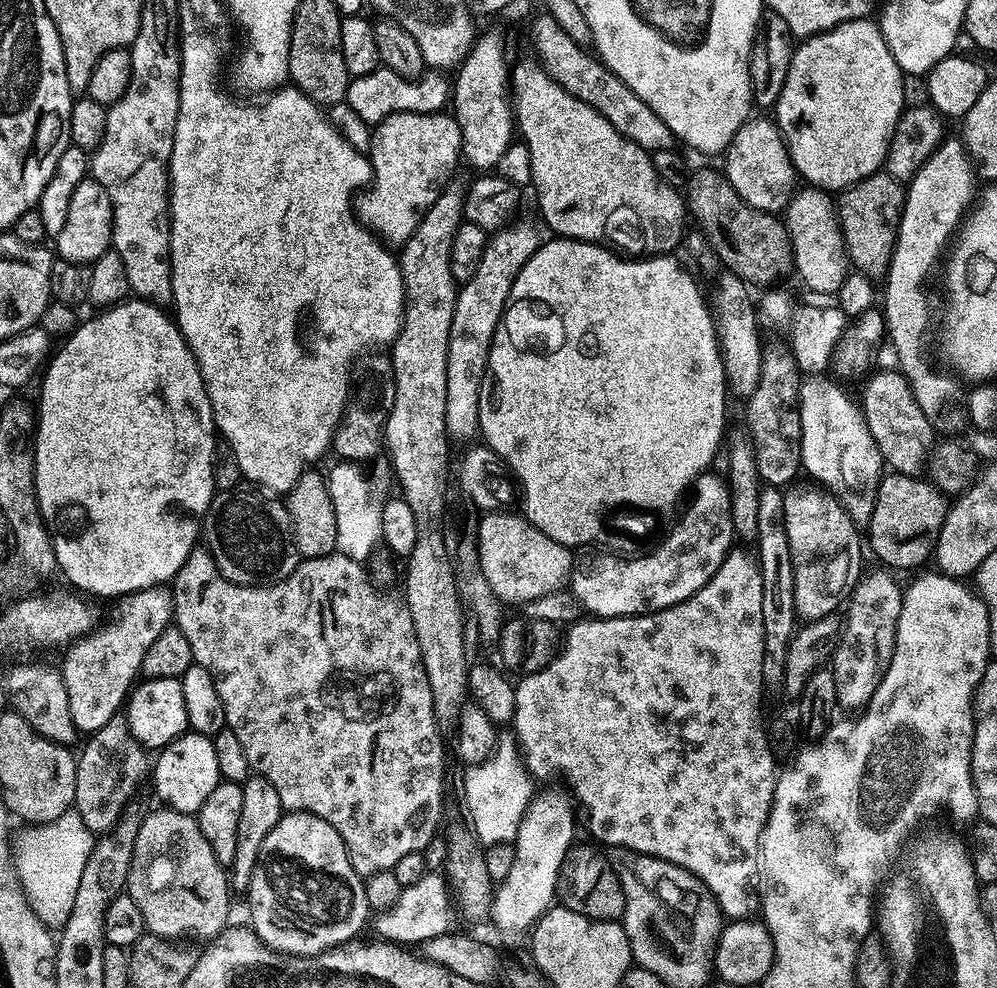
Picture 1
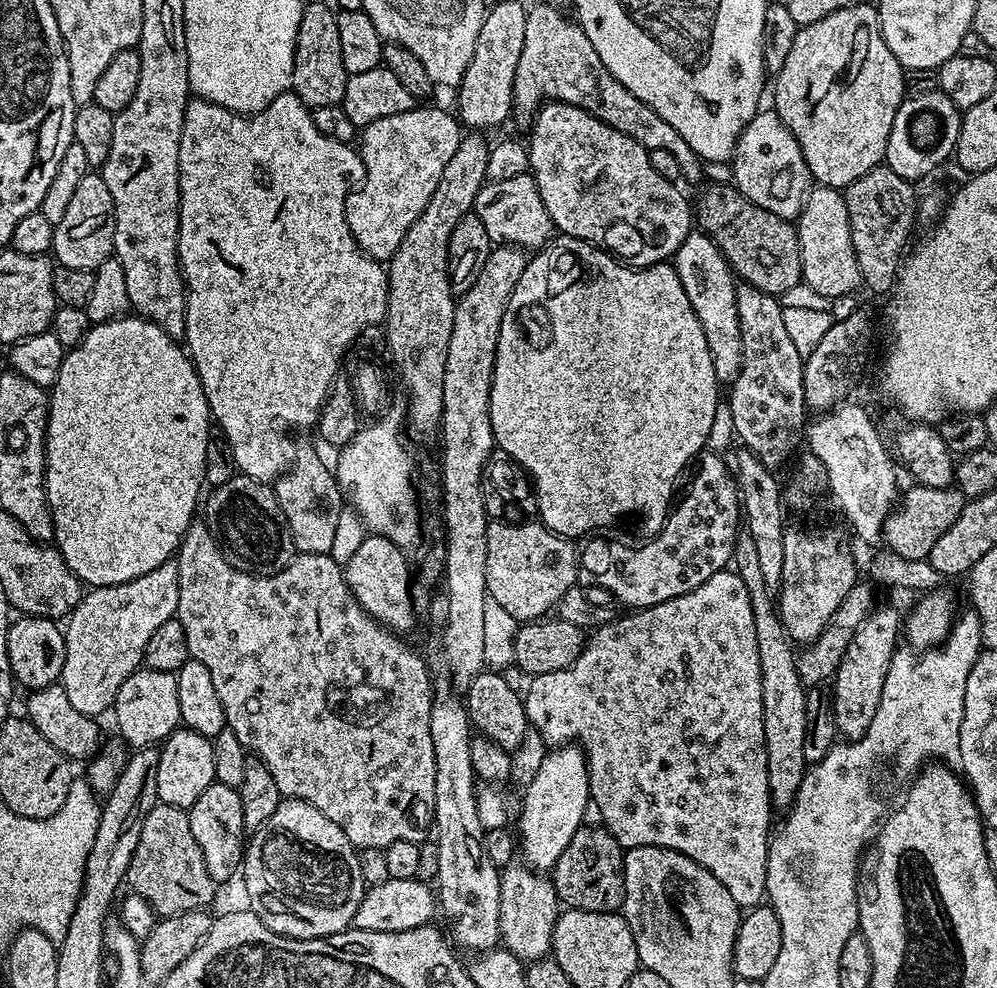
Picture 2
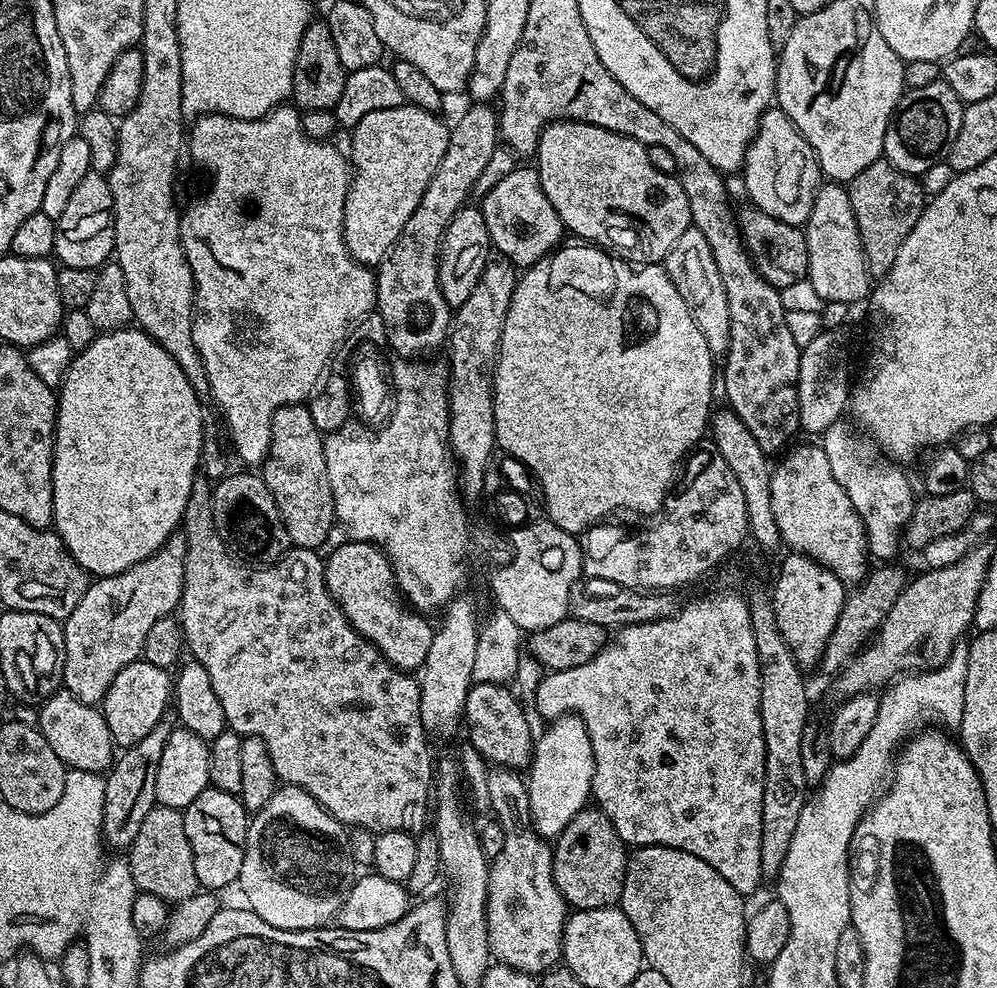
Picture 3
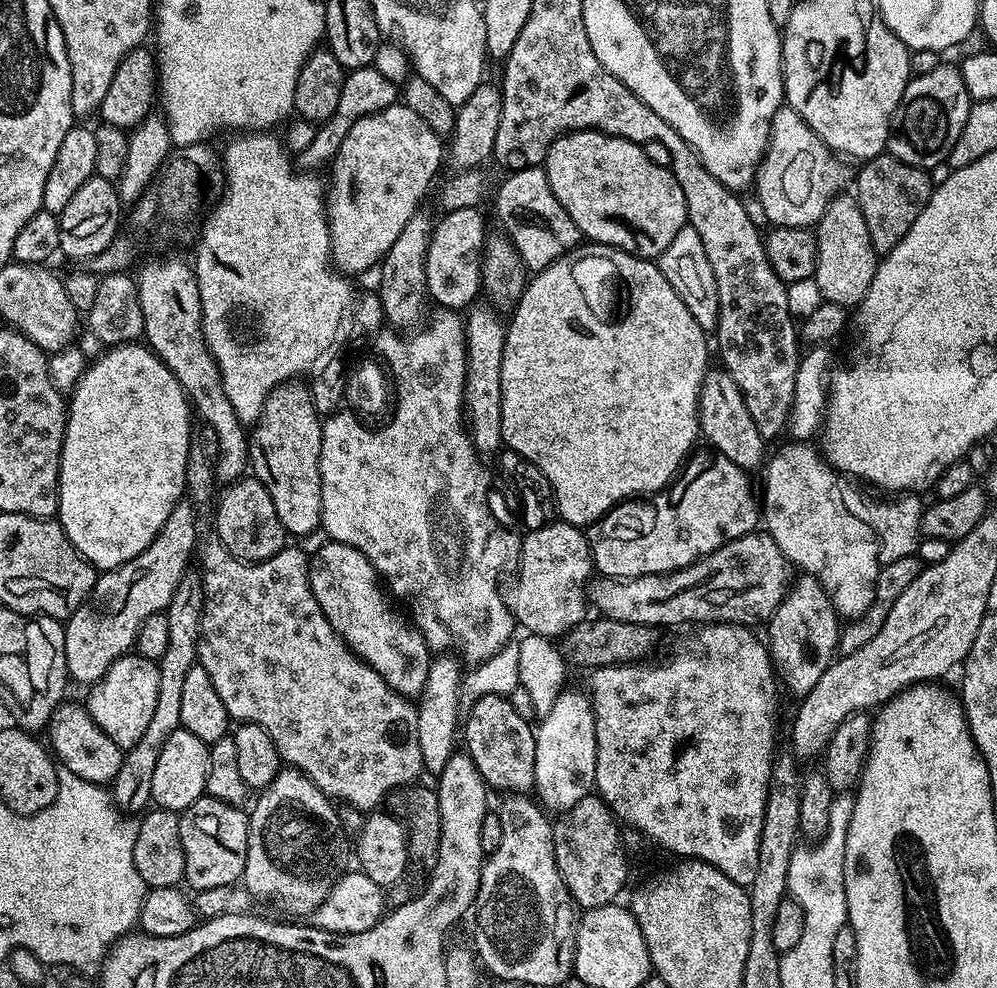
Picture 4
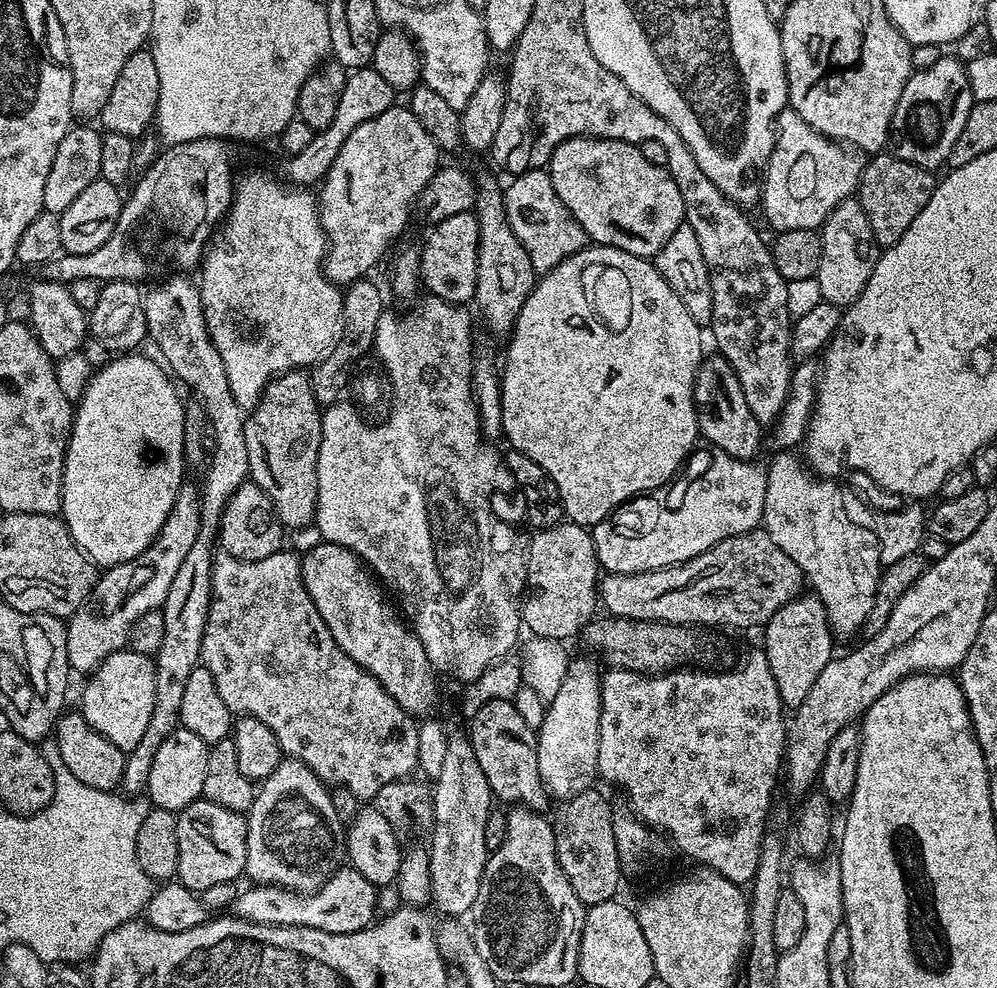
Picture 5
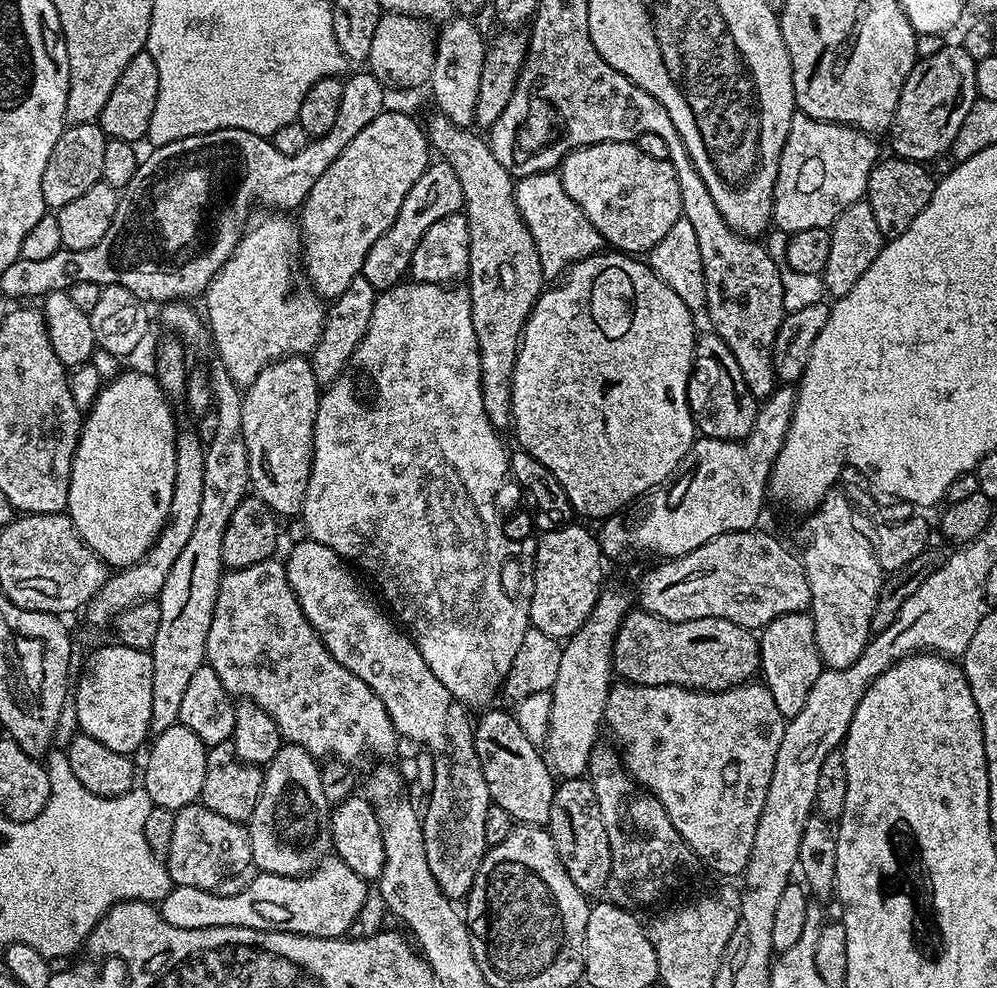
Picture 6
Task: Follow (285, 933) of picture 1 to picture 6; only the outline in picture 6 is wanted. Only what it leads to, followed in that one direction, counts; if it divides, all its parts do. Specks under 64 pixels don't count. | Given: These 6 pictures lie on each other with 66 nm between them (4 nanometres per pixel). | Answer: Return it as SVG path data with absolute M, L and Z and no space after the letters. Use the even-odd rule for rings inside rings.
M284 742L278 754L274 754L274 758L263 769L264 781L258 806L254 806L252 819L246 824L252 847L252 864L259 871L283 876L305 876L329 855L332 846L330 805L322 792L320 767L317 757L311 756L302 746Z

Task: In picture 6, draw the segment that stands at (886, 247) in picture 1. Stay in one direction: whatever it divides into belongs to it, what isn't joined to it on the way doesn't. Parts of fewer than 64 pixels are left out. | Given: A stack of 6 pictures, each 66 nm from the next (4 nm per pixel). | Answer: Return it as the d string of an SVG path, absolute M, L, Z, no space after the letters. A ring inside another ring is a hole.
M892 154L876 161L868 179L866 199L870 210L874 210L874 219L878 221L878 230L885 238L901 236L910 230L910 222L926 210L930 198L936 189L937 177L927 172L925 165L919 160L907 160Z

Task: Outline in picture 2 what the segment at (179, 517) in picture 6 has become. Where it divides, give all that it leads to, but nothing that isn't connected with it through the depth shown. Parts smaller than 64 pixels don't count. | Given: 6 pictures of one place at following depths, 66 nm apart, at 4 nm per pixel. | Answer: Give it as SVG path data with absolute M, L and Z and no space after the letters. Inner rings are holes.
M175 559L166 561L162 566L150 570L150 574L142 574L130 582L85 591L78 606L67 617L63 629L64 665L59 683L64 685L70 706L93 718L100 718L107 708L109 711L116 703L118 690L122 690L122 682L126 682L126 678L130 678L130 674L143 665L146 642L150 642L154 630L158 630L162 622L173 619L177 610L178 566Z

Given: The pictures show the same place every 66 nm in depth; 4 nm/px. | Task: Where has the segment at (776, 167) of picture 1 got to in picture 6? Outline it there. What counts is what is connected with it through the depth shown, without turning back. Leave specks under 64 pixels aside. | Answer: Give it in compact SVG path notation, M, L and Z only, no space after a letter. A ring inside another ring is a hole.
M803 114L793 115L778 162L778 178L774 182L772 224L789 234L814 227L831 229L846 206L865 199L872 167L882 156L876 140L875 135L859 132L848 124L829 124L827 120L812 120Z

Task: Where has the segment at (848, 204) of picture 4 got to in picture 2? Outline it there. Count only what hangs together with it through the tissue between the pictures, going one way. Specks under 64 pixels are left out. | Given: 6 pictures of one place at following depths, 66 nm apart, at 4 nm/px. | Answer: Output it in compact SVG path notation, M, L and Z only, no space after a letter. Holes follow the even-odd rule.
M813 187L804 200L804 208L796 217L794 225L797 230L798 244L801 246L801 266L803 283L810 286L810 290L818 290L818 294L827 296L829 301L839 296L850 296L861 287L858 258L854 254L854 242L850 242L850 214L846 214L844 193L839 188Z

